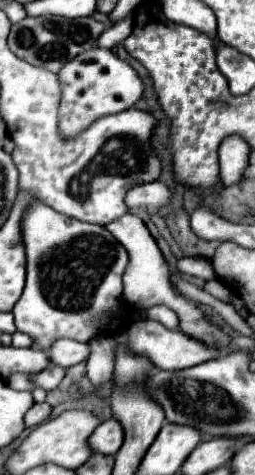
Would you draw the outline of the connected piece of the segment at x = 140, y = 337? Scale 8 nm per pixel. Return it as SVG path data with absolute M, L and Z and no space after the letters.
M140 320L140 322L134 322L130 326L130 338L128 338L128 348L136 354L146 354L154 364L156 368L160 370L184 370L184 368L192 368L192 366L198 366L202 362L208 362L208 360L214 360L218 358L218 350L210 348L208 344L184 334L182 330L168 330L164 328L160 322L156 320Z

